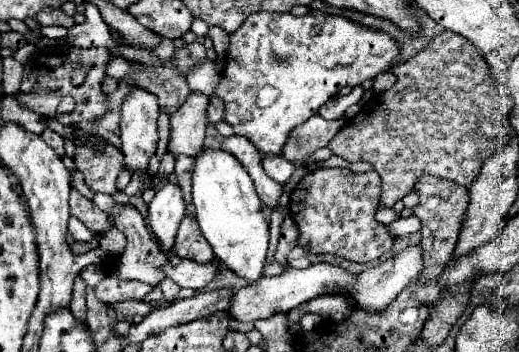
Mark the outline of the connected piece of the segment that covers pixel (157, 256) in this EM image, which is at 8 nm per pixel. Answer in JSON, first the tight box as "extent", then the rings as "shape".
{"extent":[93,192,167,286],"shape":[[[96,192],[95,200],[93,200],[103,212],[107,214],[117,214],[117,222],[115,226],[127,236],[127,248],[125,252],[119,256],[119,278],[123,280],[139,280],[143,284],[149,286],[159,286],[159,282],[163,282],[165,274],[163,274],[163,266],[167,264],[167,256],[155,246],[155,242],[149,236],[149,230],[145,226],[145,220],[141,216],[141,212],[135,206],[129,204],[116,203],[112,196]]]}

